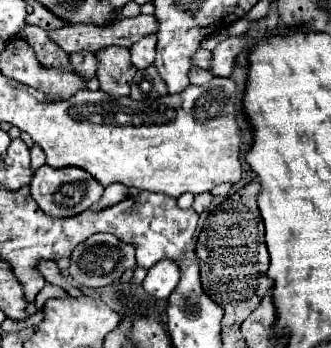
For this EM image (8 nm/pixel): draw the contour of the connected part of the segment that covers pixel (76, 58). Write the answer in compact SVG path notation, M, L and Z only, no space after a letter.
M72 54L70 62L74 64L74 70L86 78L92 78L96 72L96 58L92 54Z

